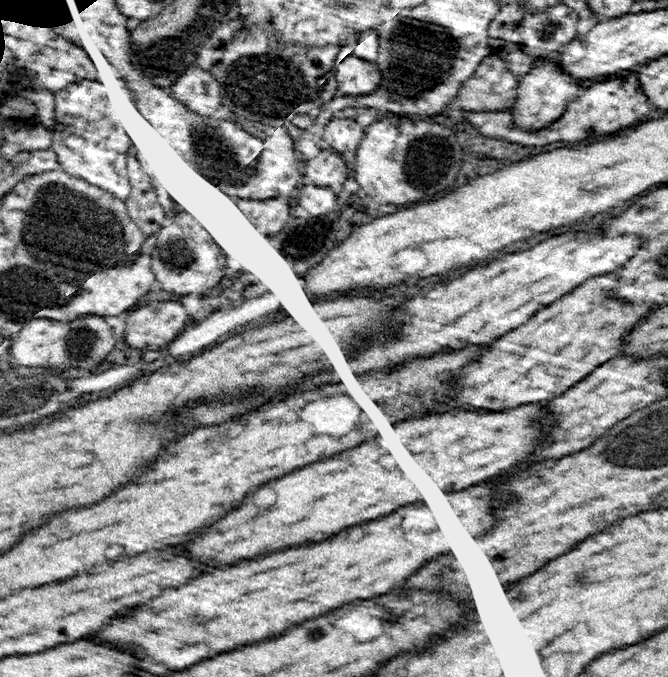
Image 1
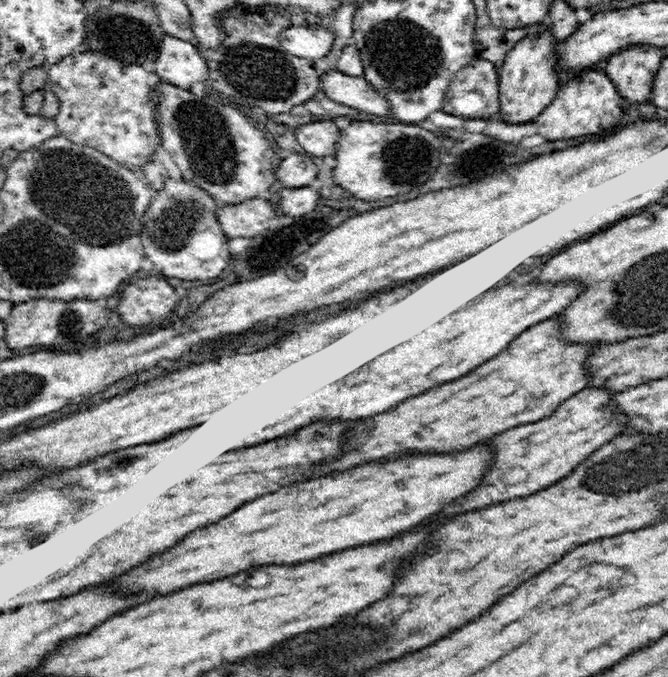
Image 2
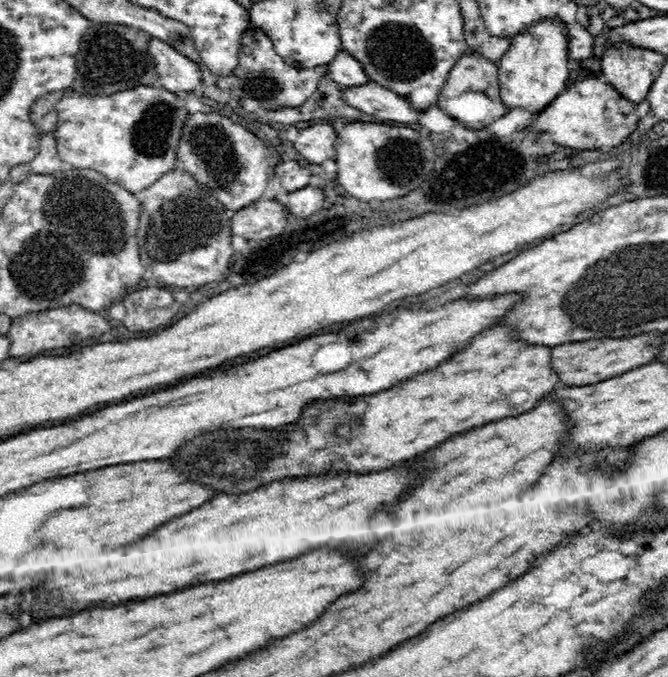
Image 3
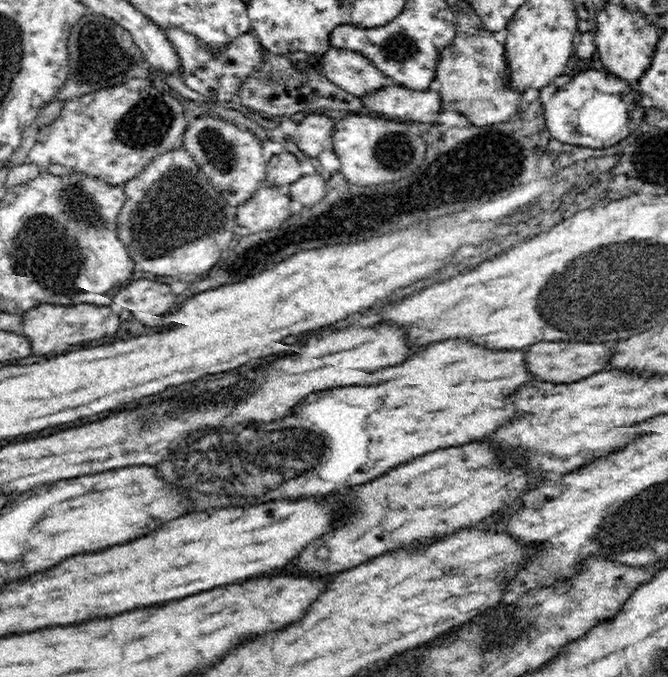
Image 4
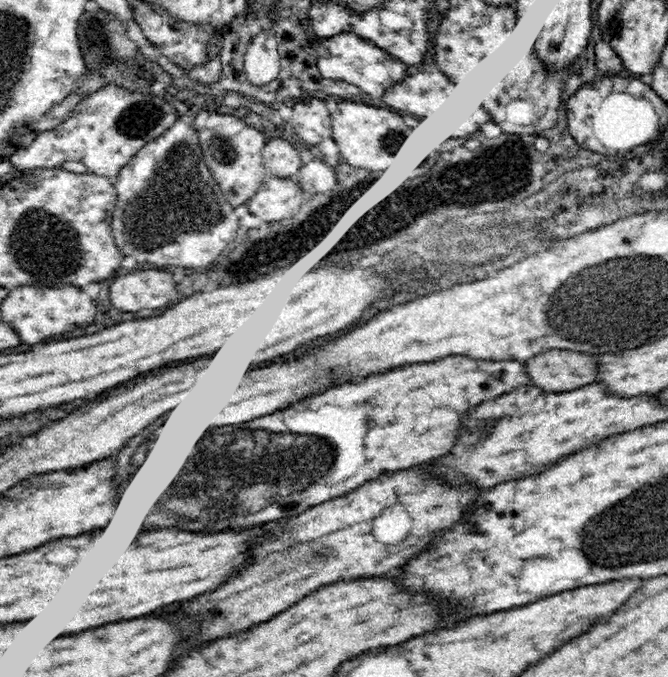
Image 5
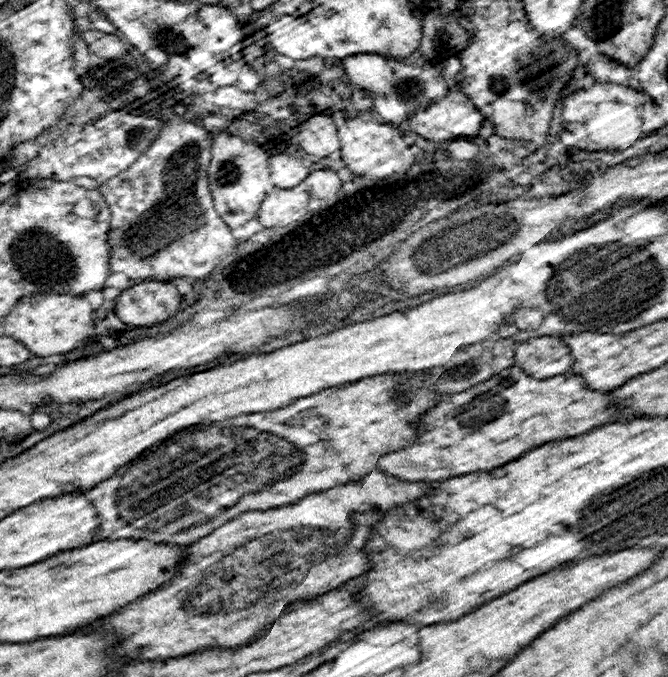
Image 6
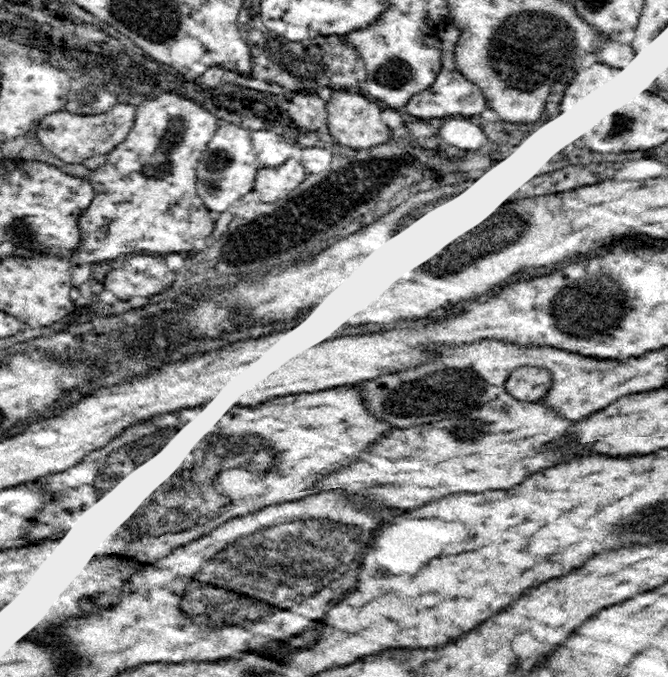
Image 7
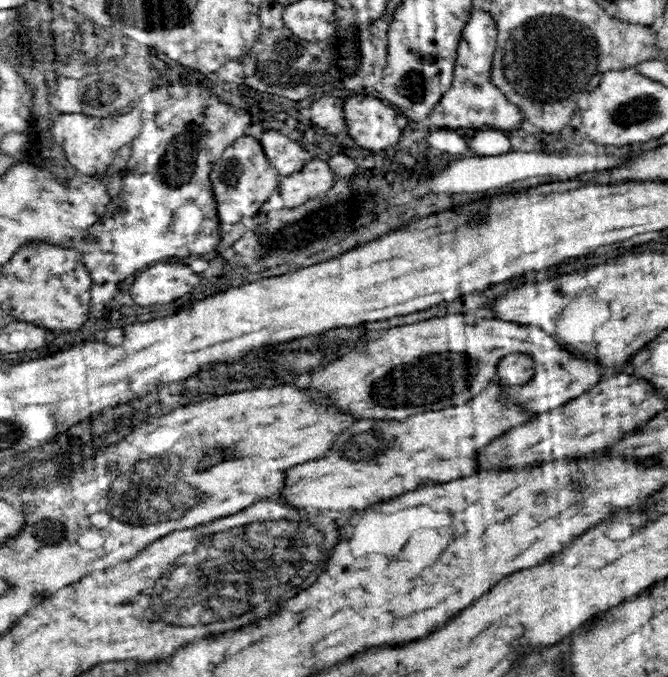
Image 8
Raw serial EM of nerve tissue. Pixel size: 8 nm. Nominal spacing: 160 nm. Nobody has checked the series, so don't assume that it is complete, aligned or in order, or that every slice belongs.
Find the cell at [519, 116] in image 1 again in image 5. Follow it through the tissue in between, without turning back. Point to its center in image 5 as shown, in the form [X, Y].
[561, 21]

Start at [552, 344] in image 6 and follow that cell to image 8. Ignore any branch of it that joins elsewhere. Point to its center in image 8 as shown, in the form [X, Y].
[516, 369]

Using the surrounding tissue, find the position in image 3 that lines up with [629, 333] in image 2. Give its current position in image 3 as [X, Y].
[616, 325]

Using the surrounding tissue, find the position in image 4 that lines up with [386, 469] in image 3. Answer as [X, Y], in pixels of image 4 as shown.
[403, 471]

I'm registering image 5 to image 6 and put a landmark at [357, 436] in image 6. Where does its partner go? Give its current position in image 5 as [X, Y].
[376, 437]

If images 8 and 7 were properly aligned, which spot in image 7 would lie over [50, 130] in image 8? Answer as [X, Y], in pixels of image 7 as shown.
[39, 129]

